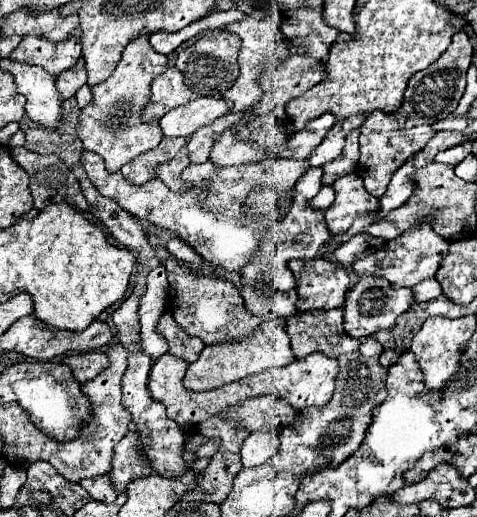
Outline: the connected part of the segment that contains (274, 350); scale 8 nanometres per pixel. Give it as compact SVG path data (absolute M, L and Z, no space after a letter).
M255 334L255 336L247 336L243 340L231 340L231 342L221 342L221 344L211 344L205 346L199 360L189 364L187 374L185 374L185 388L195 392L208 391L219 388L223 384L259 374L267 368L275 368L275 366L287 366L295 360L289 340L287 336L273 336L273 334Z

